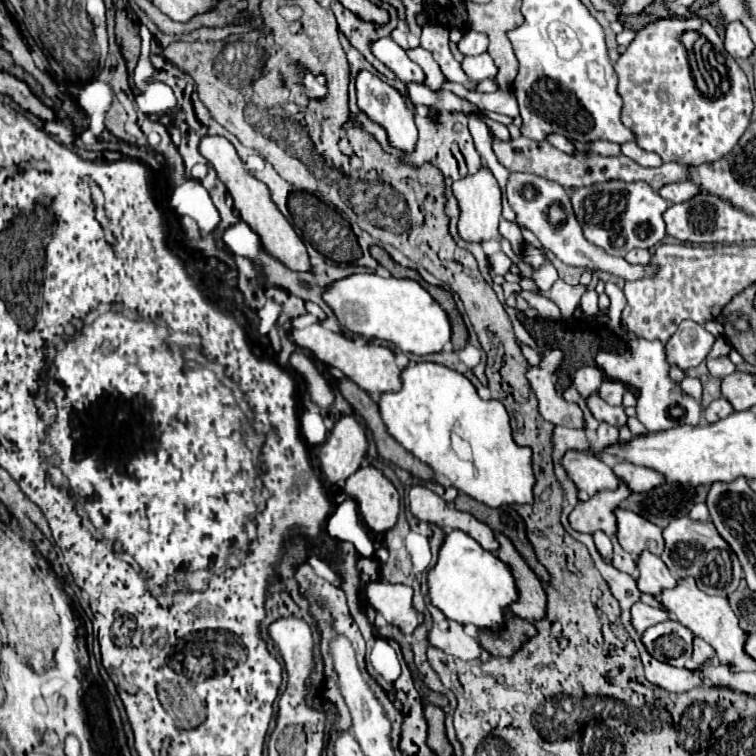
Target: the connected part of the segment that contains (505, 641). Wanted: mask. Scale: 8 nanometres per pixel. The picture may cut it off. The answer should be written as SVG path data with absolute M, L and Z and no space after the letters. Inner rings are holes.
M508 611L506 627L500 633L486 631L486 635L480 635L480 643L488 653L496 657L512 657L522 647L522 641L528 641L534 637L534 633L536 629L530 621L524 621Z

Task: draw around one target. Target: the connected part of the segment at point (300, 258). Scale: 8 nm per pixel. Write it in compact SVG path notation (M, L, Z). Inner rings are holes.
M206 135L202 141L200 141L200 153L212 163L212 167L216 169L220 181L226 185L228 193L232 195L234 199L234 209L238 211L240 219L244 223L248 223L262 239L262 245L264 249L280 259L288 269L292 271L312 271L312 265L310 265L310 257L308 257L308 251L306 251L306 245L304 241L300 239L300 235L296 233L296 229L290 225L290 221L280 213L280 209L274 205L272 197L270 197L270 191L266 189L266 185L262 181L258 181L256 177L252 177L244 165L242 165L242 159L238 157L234 145L224 139L224 137L218 137L218 135Z

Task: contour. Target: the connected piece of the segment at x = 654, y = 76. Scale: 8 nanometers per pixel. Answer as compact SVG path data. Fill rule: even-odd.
M672 17L650 23L636 33L636 39L628 45L626 53L620 55L620 61L614 65L614 69L618 73L618 95L624 101L622 123L634 131L636 143L642 149L658 153L664 163L714 163L734 149L750 125L754 103L748 79L736 59L724 51L722 39L706 19ZM684 31L696 31L704 35L714 45L716 53L724 55L726 73L718 75L718 81L712 89L698 89L692 77L688 55L682 45Z

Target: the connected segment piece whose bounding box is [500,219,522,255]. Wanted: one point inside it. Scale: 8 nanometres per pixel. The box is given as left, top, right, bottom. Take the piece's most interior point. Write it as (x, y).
(509, 230)

